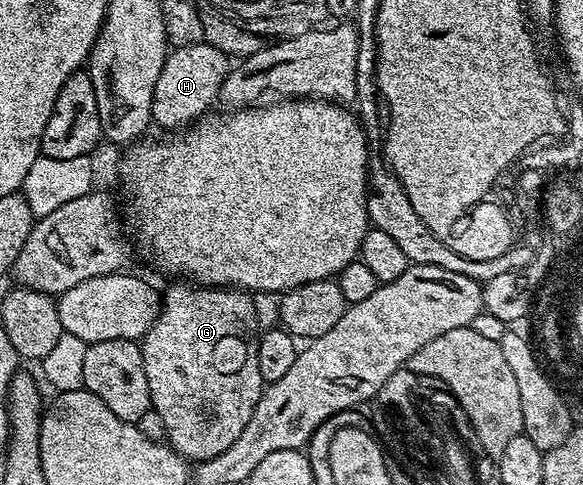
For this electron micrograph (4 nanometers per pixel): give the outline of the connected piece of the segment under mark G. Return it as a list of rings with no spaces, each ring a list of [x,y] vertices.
[[[177,281],[177,286],[172,286],[162,294],[160,304],[160,314],[156,317],[155,324],[147,330],[140,342],[142,352],[142,364],[146,364],[146,384],[150,384],[150,400],[152,409],[162,416],[164,433],[167,445],[171,446],[181,458],[189,463],[205,462],[230,448],[238,436],[242,436],[242,428],[250,424],[250,416],[254,416],[254,408],[260,399],[260,393],[265,388],[262,380],[262,372],[258,372],[258,329],[256,330],[256,310],[252,307],[251,293],[237,290],[235,288],[221,288],[219,286],[202,286],[199,284],[189,284],[187,281]]]

